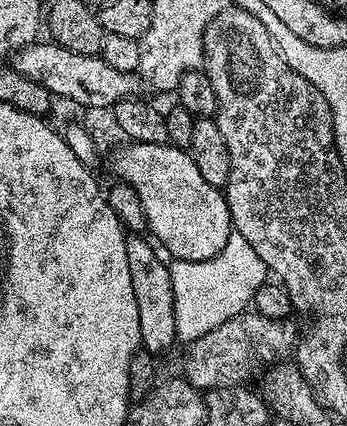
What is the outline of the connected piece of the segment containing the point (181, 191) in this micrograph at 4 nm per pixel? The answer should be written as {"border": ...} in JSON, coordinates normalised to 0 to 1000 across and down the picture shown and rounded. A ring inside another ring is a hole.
{"border":[[[484,333],[452,340],[378,336],[363,343],[334,359],[331,376],[320,383],[323,397],[331,399],[329,418],[383,434],[395,462],[406,462],[406,481],[424,512],[424,542],[441,554],[444,568],[496,610],[519,608],[553,617],[602,613],[602,603],[625,603],[625,594],[648,585],[648,566],[660,566],[671,547],[651,455],[634,441],[602,434],[591,415],[579,415],[568,387],[556,387],[556,369],[530,347],[499,345]]]}

